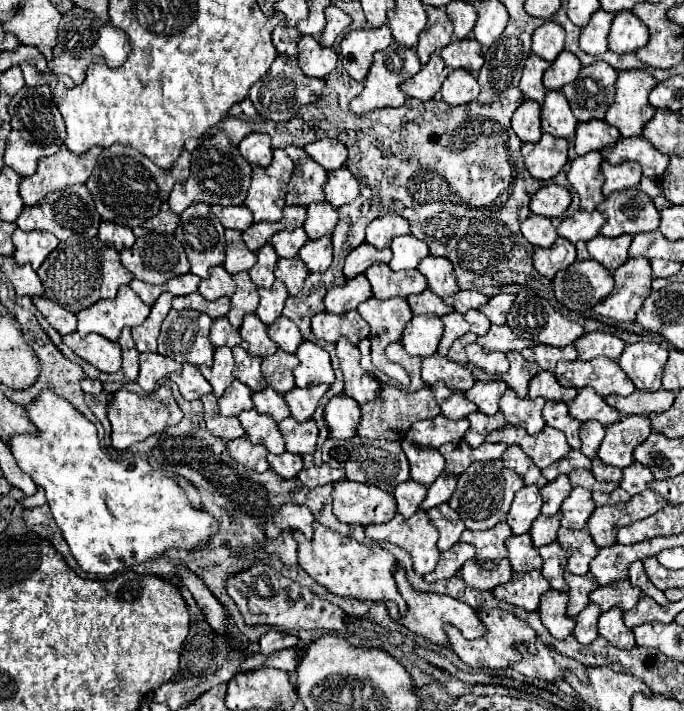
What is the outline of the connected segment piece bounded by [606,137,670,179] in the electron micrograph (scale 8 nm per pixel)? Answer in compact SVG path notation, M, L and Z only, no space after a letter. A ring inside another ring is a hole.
M644 137L620 139L612 151L606 153L606 161L620 165L624 161L636 161L642 165L642 173L652 179L660 179L668 167L668 155L654 149Z

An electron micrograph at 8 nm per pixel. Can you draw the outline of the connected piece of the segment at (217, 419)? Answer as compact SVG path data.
M204 395L202 397L204 403L204 419L206 419L206 427L214 437L220 437L222 441L232 441L232 439L240 439L244 437L244 429L240 425L240 421L236 417L222 417L218 411L218 401L216 397Z

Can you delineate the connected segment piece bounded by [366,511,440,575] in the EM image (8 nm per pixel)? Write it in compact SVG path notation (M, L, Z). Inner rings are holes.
M416 511L414 517L404 519L400 513L396 513L388 523L382 525L368 525L366 535L372 541L390 541L404 551L410 553L414 561L414 571L418 575L430 573L440 557L440 551L436 549L438 531L430 523L428 515L424 511Z

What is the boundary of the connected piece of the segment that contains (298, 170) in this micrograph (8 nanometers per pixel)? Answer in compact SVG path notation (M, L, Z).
M286 147L288 157L294 161L294 173L288 183L286 203L288 205L310 205L324 201L324 181L326 171L316 165L300 147Z

